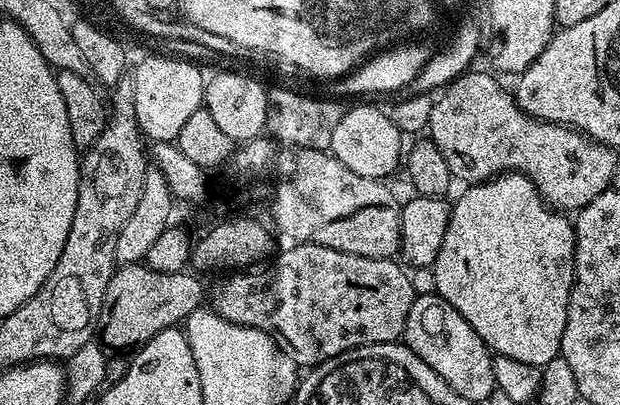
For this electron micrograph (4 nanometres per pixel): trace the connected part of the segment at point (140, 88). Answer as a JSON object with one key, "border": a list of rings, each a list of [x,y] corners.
{"border":[[[149,55],[131,71],[135,77],[134,107],[138,129],[146,140],[153,143],[177,140],[179,129],[187,125],[191,113],[195,113],[205,102],[206,76],[201,75],[197,68],[200,66],[188,58],[169,55]]]}

